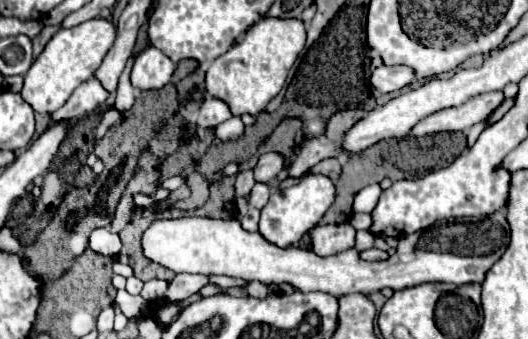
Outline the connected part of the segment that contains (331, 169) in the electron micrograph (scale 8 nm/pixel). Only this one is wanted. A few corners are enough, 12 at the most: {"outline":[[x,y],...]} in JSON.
{"outline":[[337,158],[321,160],[311,172],[321,172],[331,180],[341,174],[341,164]]}

